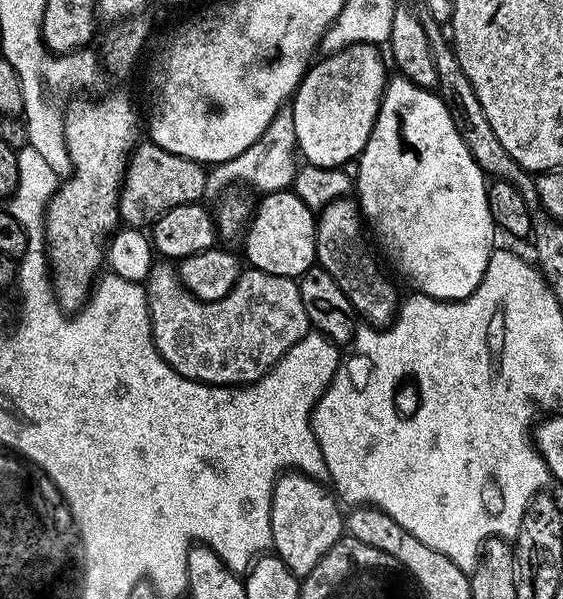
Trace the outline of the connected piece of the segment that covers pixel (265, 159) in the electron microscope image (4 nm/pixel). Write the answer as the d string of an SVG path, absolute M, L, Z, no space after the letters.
M287 104L280 108L274 125L262 134L258 142L244 150L240 156L235 156L225 163L213 165L205 173L207 180L204 196L207 199L214 197L217 199L233 189L230 187L236 184L250 186L262 194L287 191L293 185L298 171L296 149L294 114L291 105Z

